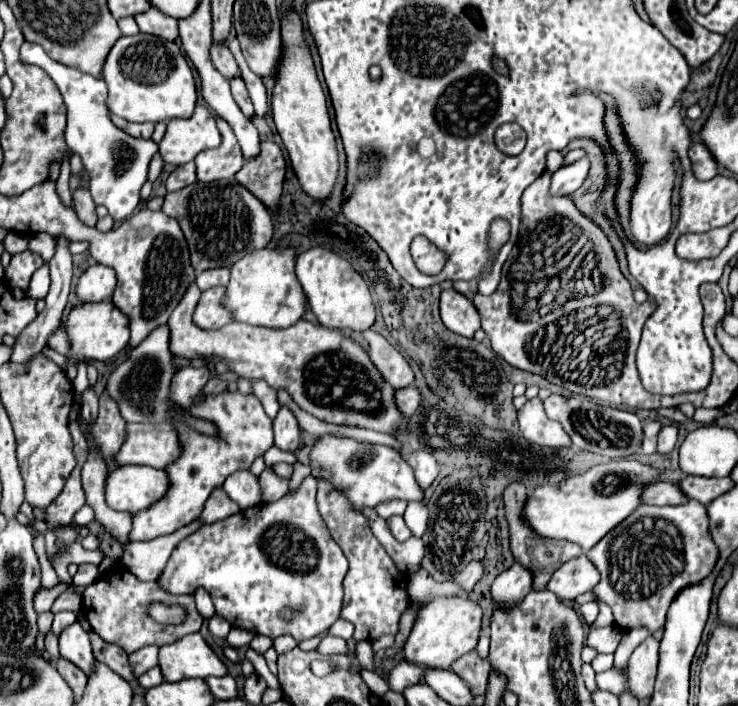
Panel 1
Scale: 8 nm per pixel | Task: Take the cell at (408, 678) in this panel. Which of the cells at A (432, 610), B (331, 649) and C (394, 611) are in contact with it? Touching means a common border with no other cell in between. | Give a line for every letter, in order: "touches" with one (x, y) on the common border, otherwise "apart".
A: touches (412, 662)
B: apart
C: apart

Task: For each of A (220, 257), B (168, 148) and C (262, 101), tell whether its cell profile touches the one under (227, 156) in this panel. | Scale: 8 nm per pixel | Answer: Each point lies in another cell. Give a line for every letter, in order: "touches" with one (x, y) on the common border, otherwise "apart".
A: touches (215, 180)
B: touches (217, 145)
C: apart

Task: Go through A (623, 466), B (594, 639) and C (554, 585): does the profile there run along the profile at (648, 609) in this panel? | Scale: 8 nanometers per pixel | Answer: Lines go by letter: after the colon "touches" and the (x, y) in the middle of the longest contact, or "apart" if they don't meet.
A: touches (612, 528)
B: touches (617, 628)
C: touches (594, 567)

